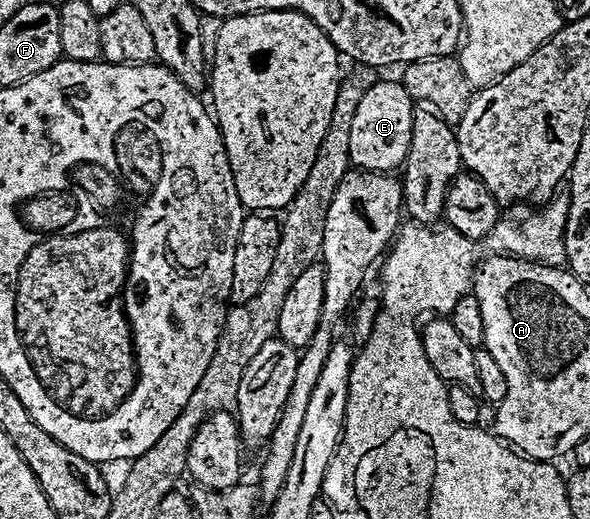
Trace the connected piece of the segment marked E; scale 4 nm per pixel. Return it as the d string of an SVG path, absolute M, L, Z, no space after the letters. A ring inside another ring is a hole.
M398 80L379 81L376 85L367 85L355 108L351 120L351 132L347 134L346 146L351 154L351 165L360 169L373 169L376 171L395 171L407 160L407 153L411 150L411 136L413 135L413 119L416 106L413 99L407 94L407 89Z

